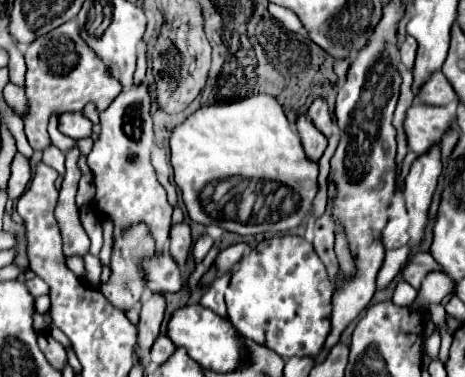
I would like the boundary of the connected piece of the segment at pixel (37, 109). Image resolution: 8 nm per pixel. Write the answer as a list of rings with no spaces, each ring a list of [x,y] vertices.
[[[68,21],[68,23],[60,25],[58,29],[54,29],[52,33],[46,33],[44,37],[38,37],[36,41],[32,41],[24,49],[24,57],[26,57],[26,67],[28,67],[28,71],[26,71],[26,101],[28,103],[26,103],[26,113],[20,115],[20,119],[24,121],[26,139],[34,151],[44,151],[50,145],[50,135],[48,135],[46,127],[48,127],[52,115],[78,113],[88,103],[94,103],[98,111],[104,111],[122,91],[120,81],[116,81],[112,77],[112,73],[108,73],[108,65],[104,65],[104,61],[100,61],[96,57],[96,53],[92,53],[92,49],[88,49],[88,43],[80,37],[76,21]]]

